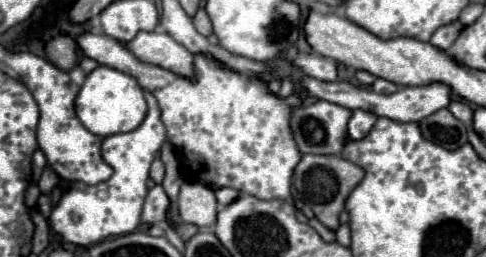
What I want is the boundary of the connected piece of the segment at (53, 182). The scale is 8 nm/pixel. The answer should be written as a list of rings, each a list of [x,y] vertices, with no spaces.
[[[47,166],[45,170],[43,170],[43,176],[41,176],[41,180],[39,180],[39,188],[41,188],[41,194],[51,194],[53,192],[53,188],[57,186],[57,182],[59,182],[59,176]]]

